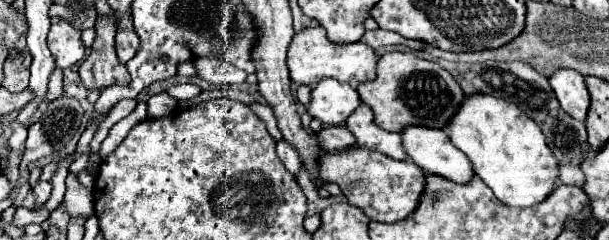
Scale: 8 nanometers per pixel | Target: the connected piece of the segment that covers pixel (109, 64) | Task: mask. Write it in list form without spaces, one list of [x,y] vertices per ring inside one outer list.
[[[96,19],[96,41],[92,43],[90,55],[80,65],[80,81],[86,89],[102,91],[110,85],[127,85],[130,83],[130,74],[126,65],[118,63],[114,51],[114,35],[116,25],[110,19]]]

